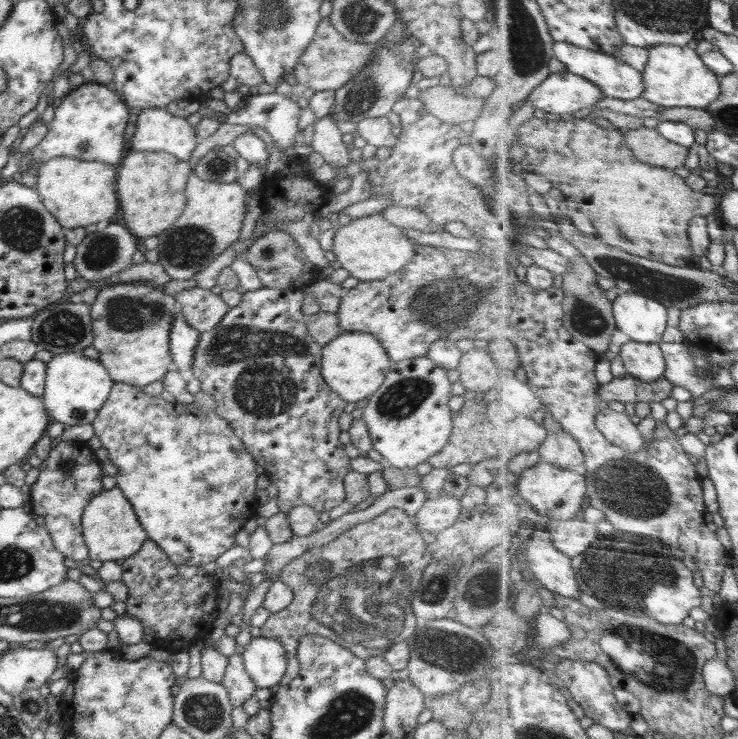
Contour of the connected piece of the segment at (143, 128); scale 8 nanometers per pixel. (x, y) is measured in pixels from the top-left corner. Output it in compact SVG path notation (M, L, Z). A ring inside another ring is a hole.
M156 107L138 110L136 131L128 142L134 151L164 151L189 162L201 139L184 117Z

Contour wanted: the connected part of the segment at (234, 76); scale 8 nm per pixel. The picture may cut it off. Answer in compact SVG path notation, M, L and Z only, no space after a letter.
M238 53L229 59L228 80L221 88L225 92L236 90L239 86L246 85L254 90L257 86L264 84L264 77L260 75L254 61L246 53Z

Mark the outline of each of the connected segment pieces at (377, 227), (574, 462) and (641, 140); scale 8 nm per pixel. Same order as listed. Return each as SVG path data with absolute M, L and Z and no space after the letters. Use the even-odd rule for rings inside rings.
M380 213L352 219L335 233L332 251L342 268L348 270L350 277L361 281L382 280L404 268L415 255L416 241L408 238L402 231L398 226L384 220Z
M563 431L550 432L548 439L539 450L543 462L562 469L578 470L587 462L583 446L572 434Z
M642 127L626 135L627 144L640 160L664 168L685 166L690 147L670 140L658 129Z

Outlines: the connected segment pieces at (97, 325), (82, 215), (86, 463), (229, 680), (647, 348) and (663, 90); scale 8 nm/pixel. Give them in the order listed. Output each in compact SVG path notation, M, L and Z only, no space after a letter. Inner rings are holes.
M122 283L120 285L110 285L104 289L98 291L96 300L91 304L91 327L93 334L92 346L98 350L98 361L100 364L104 365L107 373L111 376L111 379L116 382L122 382L126 384L134 384L139 387L144 387L151 382L156 382L156 380L162 380L163 376L170 371L176 371L177 366L172 360L172 355L170 352L170 327L172 326L172 321L176 317L183 317L180 307L175 302L175 297L172 297L166 293L164 290L158 286L152 284L143 283Z
M56 157L34 167L34 189L41 201L63 228L84 228L99 222L111 222L118 210L116 192L117 166L100 161Z
M58 442L58 445L52 449L50 456L42 462L39 467L40 476L30 488L30 503L27 509L35 516L44 516L44 524L50 533L55 547L64 555L65 558L72 561L84 561L89 558L89 550L82 536L81 516L84 508L92 501L92 498L103 492L103 470L99 466L97 456L94 451L84 443L76 442Z
M233 654L227 658L228 664L222 679L233 707L242 706L257 690L256 684L248 676L241 654Z
M631 340L622 346L620 355L632 379L654 382L666 374L667 360L660 343Z
M656 45L650 48L650 54L648 66L643 70L646 100L666 107L707 109L722 98L722 77L704 62L697 49L690 46Z

